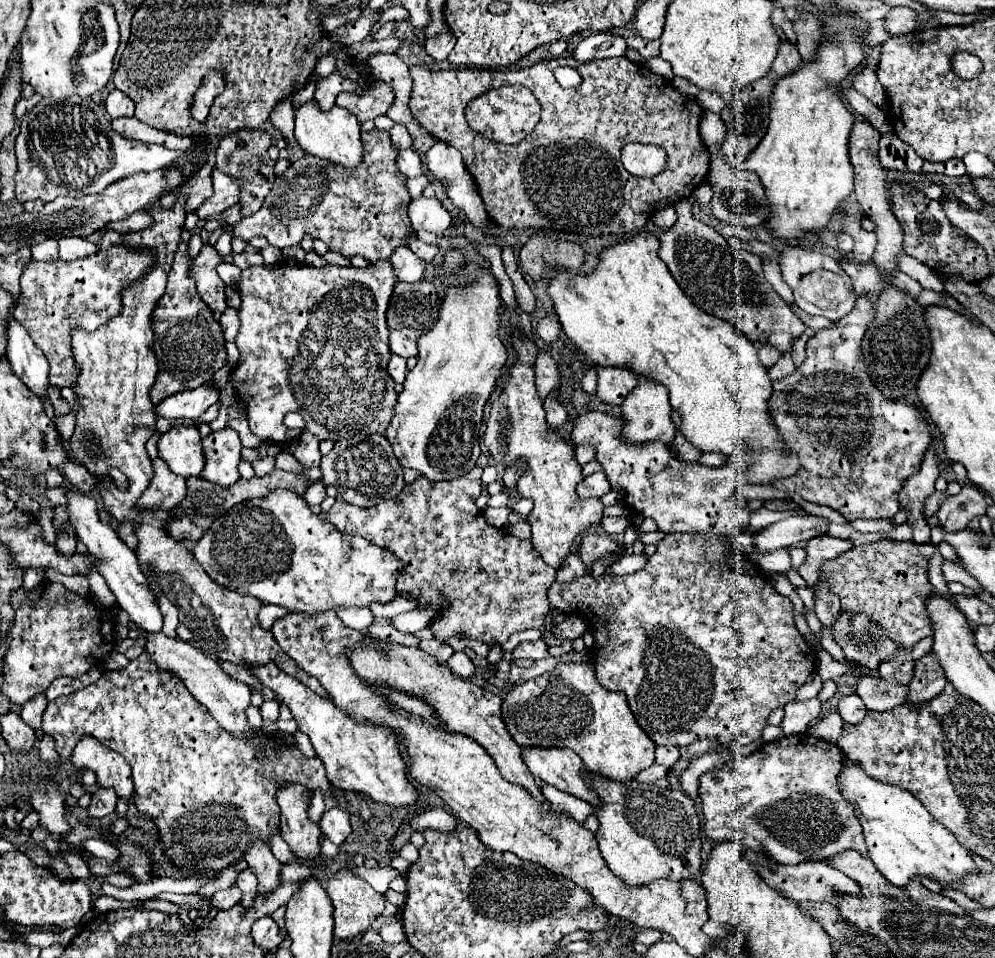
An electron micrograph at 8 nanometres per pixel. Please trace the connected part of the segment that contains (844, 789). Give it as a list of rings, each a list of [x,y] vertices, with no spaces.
[[[847,757],[843,759],[839,773],[839,787],[843,799],[855,807],[869,859],[893,885],[903,887],[917,875],[937,881],[959,881],[965,871],[975,871],[969,851],[945,827],[941,827],[941,823],[935,823],[925,805],[921,805],[909,791],[869,777],[865,769]]]

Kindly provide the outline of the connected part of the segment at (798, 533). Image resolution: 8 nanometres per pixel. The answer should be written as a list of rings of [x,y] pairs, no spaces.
[[[793,515],[757,531],[755,545],[761,553],[771,553],[775,549],[789,547],[817,535],[825,535],[827,527],[829,527],[829,521],[823,517]]]

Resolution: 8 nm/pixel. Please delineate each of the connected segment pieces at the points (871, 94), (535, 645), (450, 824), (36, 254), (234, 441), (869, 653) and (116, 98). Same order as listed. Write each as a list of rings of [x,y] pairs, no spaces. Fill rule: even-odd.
[[[863,69],[861,73],[857,73],[855,79],[853,79],[853,87],[855,87],[861,95],[865,95],[871,103],[875,103],[877,107],[883,107],[883,103],[885,103],[885,93],[883,93],[883,89],[881,89],[881,85],[879,85],[879,81],[877,81],[873,69]]]
[[[539,639],[539,641],[523,641],[513,651],[513,657],[527,657],[527,659],[533,659],[533,661],[545,659],[547,655],[549,655],[549,647],[547,647],[547,643],[543,639]]]
[[[435,807],[433,811],[425,811],[417,817],[413,817],[411,829],[413,831],[433,829],[433,831],[441,831],[441,833],[451,833],[457,829],[457,821],[445,807]]]
[[[45,239],[45,243],[39,243],[35,247],[31,247],[33,259],[35,261],[57,261],[59,259],[59,247],[55,239]]]
[[[225,427],[221,431],[213,431],[203,439],[203,451],[205,451],[205,471],[201,477],[207,481],[213,481],[221,487],[233,485],[241,475],[237,471],[241,463],[241,441],[239,433]]]
[[[839,613],[833,627],[833,637],[851,661],[869,669],[877,669],[881,661],[899,649],[875,623],[869,623],[863,615],[851,617]]]
[[[113,89],[109,93],[109,97],[105,99],[105,109],[111,117],[131,117],[135,103],[125,93],[121,93],[119,89]]]

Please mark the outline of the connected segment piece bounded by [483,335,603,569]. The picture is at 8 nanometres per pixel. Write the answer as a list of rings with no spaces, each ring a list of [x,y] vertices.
[[[515,335],[513,347],[517,351],[517,361],[503,381],[503,391],[493,393],[489,399],[489,403],[493,405],[483,439],[489,453],[501,467],[507,467],[517,457],[525,457],[529,461],[529,471],[517,481],[517,491],[519,495],[531,497],[535,501],[535,507],[527,517],[529,525],[533,527],[531,541],[535,551],[547,565],[559,569],[565,557],[571,553],[571,545],[575,543],[575,539],[601,523],[603,505],[599,499],[583,501],[577,497],[575,487],[583,479],[583,473],[579,463],[575,461],[573,447],[547,427],[545,411],[535,389],[533,363],[539,351],[537,345],[521,335]]]

